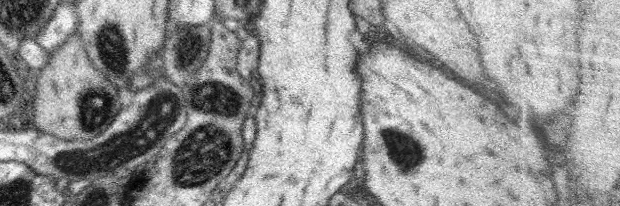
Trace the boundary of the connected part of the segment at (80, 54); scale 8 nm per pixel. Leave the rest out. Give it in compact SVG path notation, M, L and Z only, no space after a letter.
M77 32L50 53L48 65L36 79L36 96L26 105L32 127L66 141L94 139L112 123L121 107L118 90L92 65Z

